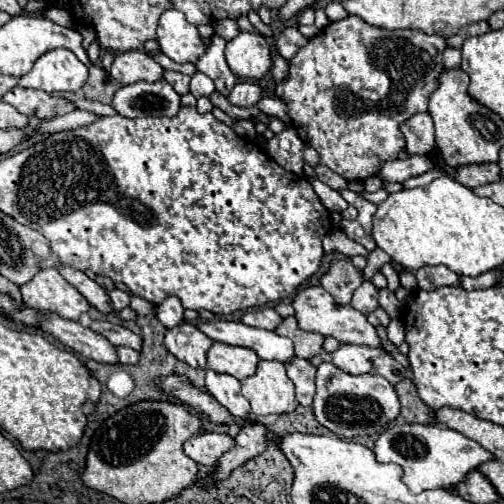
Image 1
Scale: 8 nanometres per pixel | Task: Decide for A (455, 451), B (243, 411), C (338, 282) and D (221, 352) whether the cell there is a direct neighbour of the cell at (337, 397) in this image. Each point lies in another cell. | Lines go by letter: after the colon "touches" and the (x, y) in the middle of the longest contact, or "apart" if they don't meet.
A: touches (385, 428)
B: apart
C: apart
D: apart

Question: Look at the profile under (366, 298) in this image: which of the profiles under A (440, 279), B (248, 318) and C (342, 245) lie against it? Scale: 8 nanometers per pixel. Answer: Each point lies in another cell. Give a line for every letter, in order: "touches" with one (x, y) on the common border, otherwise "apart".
A: apart
B: apart
C: apart

